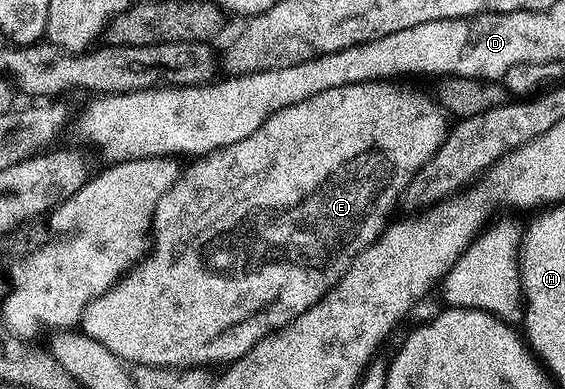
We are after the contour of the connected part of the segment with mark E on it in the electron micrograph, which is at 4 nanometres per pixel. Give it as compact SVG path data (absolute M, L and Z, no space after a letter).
M381 81L326 89L326 93L298 101L296 107L287 107L274 113L258 130L250 133L250 137L191 162L194 164L181 172L179 181L158 203L152 218L154 242L147 259L102 297L86 305L84 316L79 322L83 334L106 345L110 353L128 365L208 367L212 363L223 364L240 359L259 339L265 339L267 335L306 313L306 309L313 307L347 273L352 262L380 236L389 222L388 214L392 206L403 196L408 182L418 173L418 169L422 169L422 165L426 165L426 161L430 161L432 154L444 141L445 112L431 98L428 100L422 95L394 87L391 82Z

